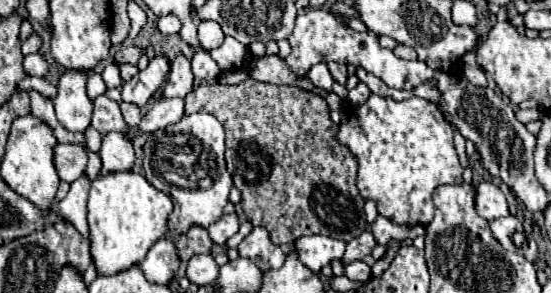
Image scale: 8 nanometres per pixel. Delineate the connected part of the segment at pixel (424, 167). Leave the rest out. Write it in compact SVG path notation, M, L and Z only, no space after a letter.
M371 94L363 106L351 112L347 124L341 124L337 138L359 162L359 194L365 200L375 200L379 214L391 222L427 226L435 214L433 190L443 184L463 182L463 168L453 144L453 128L429 100L413 96L395 102Z

